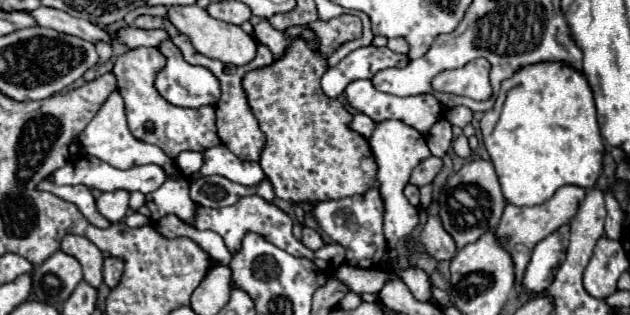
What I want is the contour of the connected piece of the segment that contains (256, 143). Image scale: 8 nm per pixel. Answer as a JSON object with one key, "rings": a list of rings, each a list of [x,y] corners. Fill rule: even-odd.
{"rings":[[[176,35],[172,41],[176,43],[176,47],[180,47],[184,59],[186,59],[188,63],[208,67],[208,69],[220,79],[222,97],[220,97],[220,103],[216,105],[216,117],[218,117],[216,125],[218,125],[218,137],[220,137],[220,141],[222,141],[236,157],[240,157],[240,159],[244,159],[244,161],[258,161],[258,159],[260,159],[260,153],[262,153],[262,149],[264,149],[266,137],[264,137],[264,133],[260,131],[260,125],[258,125],[258,121],[256,121],[256,117],[254,117],[254,113],[252,113],[252,109],[250,109],[250,105],[248,105],[246,91],[244,91],[244,87],[242,87],[242,77],[244,77],[248,71],[254,71],[254,69],[260,69],[260,67],[266,67],[266,65],[272,65],[272,63],[274,63],[272,53],[268,51],[268,47],[264,47],[262,43],[258,43],[258,53],[256,53],[254,61],[248,63],[248,65],[236,67],[236,65],[226,65],[226,63],[222,63],[222,61],[216,61],[216,59],[210,59],[210,57],[198,53],[198,51],[192,47],[192,43],[190,43],[190,39],[188,39],[186,35]]]}

